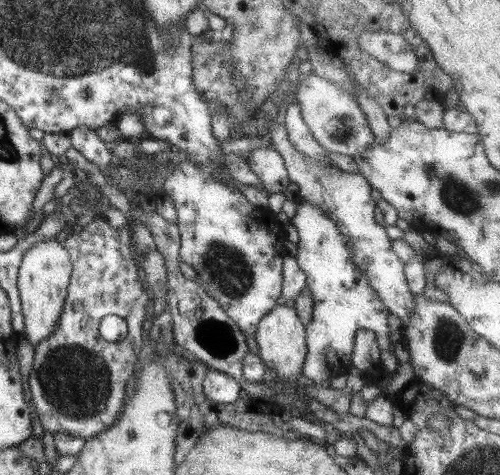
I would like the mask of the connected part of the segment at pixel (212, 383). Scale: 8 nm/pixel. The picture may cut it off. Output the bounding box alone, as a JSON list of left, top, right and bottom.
[200,369,242,403]

